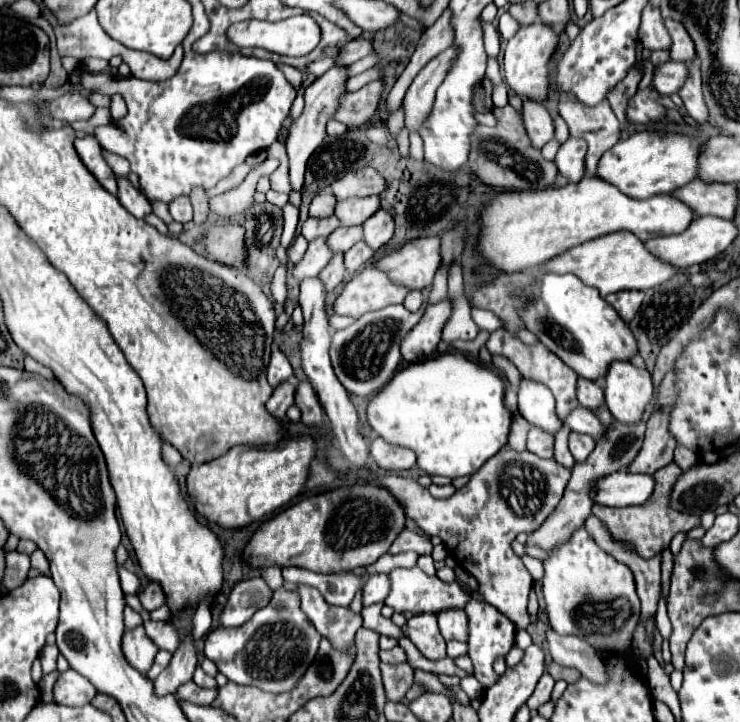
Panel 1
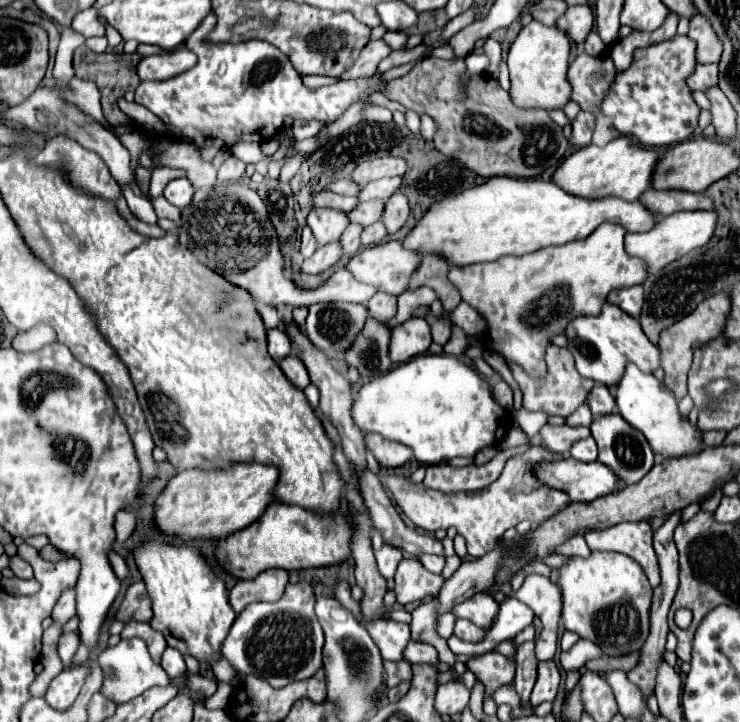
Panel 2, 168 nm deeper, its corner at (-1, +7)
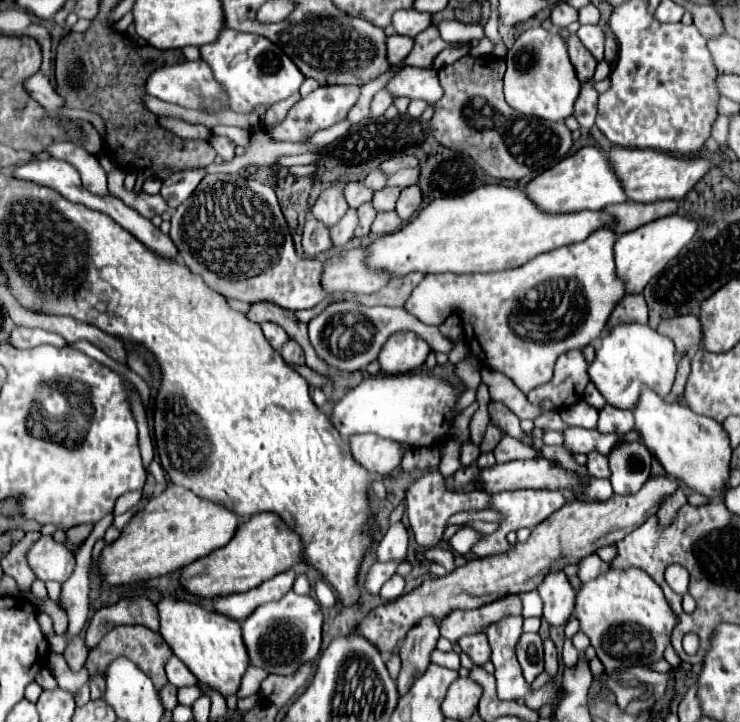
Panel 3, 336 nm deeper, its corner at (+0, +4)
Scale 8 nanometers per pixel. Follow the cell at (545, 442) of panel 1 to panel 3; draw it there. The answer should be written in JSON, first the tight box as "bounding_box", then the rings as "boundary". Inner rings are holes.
{"bounding_box":[564,427,642,455],"boundary":[[[570,427],[564,431],[564,445],[572,449],[574,453],[592,453],[598,451],[602,455],[610,455],[610,451],[620,443],[632,443],[642,441],[638,431],[630,431],[626,435],[602,435],[596,429],[582,429],[582,427]]]}

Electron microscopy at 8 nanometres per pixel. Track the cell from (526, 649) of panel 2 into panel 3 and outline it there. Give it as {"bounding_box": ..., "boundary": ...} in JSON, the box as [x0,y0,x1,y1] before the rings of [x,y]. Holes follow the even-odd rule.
{"bounding_box":[516,633,544,683],"boundary":[[[522,633],[520,641],[516,645],[516,655],[522,665],[526,681],[532,683],[544,671],[544,647],[542,647],[540,635],[538,633]]]}

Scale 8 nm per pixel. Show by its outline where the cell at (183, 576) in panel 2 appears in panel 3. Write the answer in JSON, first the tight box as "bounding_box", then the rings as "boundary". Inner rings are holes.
{"bounding_box":[158,599,250,697],"boundary":[[[162,599],[158,603],[158,613],[162,637],[172,647],[174,655],[198,677],[198,681],[218,691],[222,697],[236,695],[240,689],[240,679],[250,665],[240,623],[220,613],[208,613],[200,605],[174,599]]]}

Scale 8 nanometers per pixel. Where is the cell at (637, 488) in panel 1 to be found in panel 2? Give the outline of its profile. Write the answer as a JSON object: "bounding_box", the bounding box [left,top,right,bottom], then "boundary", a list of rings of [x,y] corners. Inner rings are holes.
{"bounding_box":[535,458,625,502],"boundary":[[[571,458],[539,464],[535,474],[543,484],[563,490],[573,502],[591,502],[597,496],[615,494],[625,488],[625,482],[603,462],[579,462]]]}

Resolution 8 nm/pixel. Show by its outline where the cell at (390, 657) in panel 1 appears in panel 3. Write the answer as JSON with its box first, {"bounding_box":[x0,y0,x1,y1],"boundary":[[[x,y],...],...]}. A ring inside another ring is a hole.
{"bounding_box":[432,651,460,671],"boundary":[[[434,651],[432,653],[432,661],[442,665],[442,667],[448,667],[448,669],[454,669],[458,671],[460,669],[460,657],[456,651],[448,651],[448,653],[442,653],[442,651]]]}

